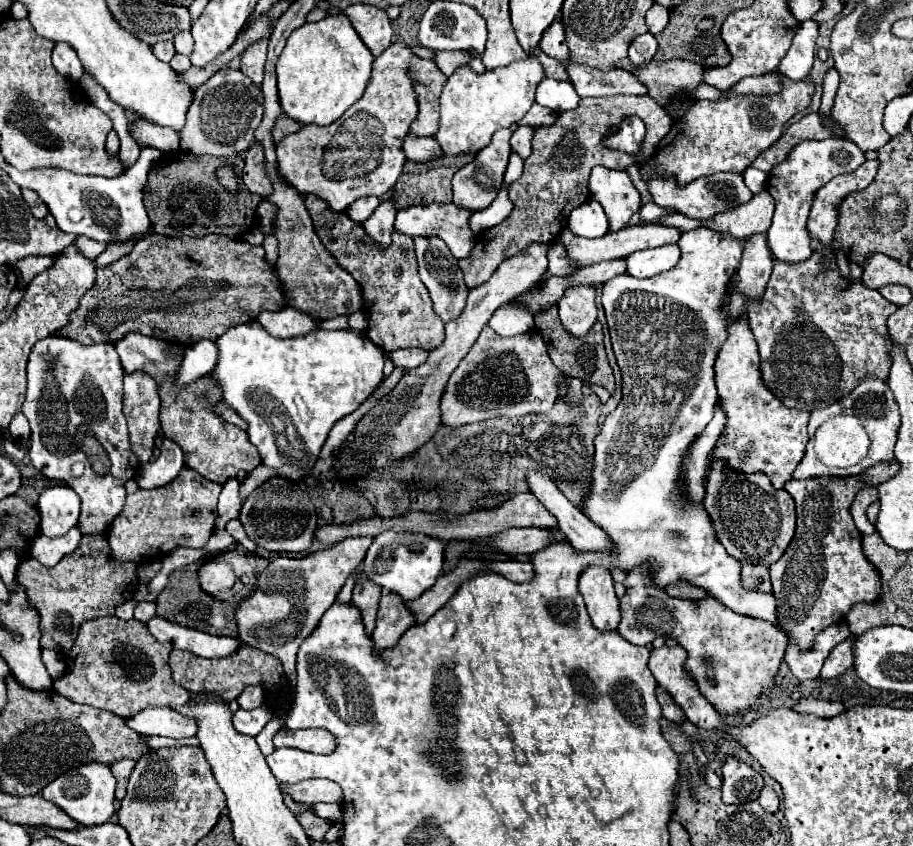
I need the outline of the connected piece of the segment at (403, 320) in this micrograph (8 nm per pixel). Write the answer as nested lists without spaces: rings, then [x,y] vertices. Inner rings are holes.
[[[309,194],[305,196],[305,206],[325,248],[361,286],[363,312],[367,312],[369,318],[365,336],[387,352],[405,348],[435,350],[445,340],[445,326],[433,312],[429,292],[419,280],[413,238],[395,230],[391,246],[379,248],[359,222],[353,222],[345,212],[331,212],[321,198]]]

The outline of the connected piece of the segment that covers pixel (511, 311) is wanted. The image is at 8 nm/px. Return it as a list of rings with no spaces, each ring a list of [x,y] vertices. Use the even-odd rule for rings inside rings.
[[[507,302],[495,310],[495,314],[489,320],[489,326],[499,336],[517,336],[533,330],[535,322],[533,322],[533,316],[523,308],[523,304]]]

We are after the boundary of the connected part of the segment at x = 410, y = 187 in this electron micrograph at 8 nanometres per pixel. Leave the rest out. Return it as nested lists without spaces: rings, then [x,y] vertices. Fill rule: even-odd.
[[[475,152],[463,154],[463,156],[441,156],[429,164],[415,164],[407,162],[403,168],[403,174],[399,176],[393,192],[395,192],[395,204],[397,208],[407,206],[419,206],[419,204],[447,204],[451,202],[451,176],[469,164],[475,158]]]

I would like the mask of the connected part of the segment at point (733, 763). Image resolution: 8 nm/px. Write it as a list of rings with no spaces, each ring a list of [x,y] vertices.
[[[729,756],[723,764],[723,802],[725,804],[743,804],[757,800],[761,788],[765,786],[763,776],[743,760]]]

